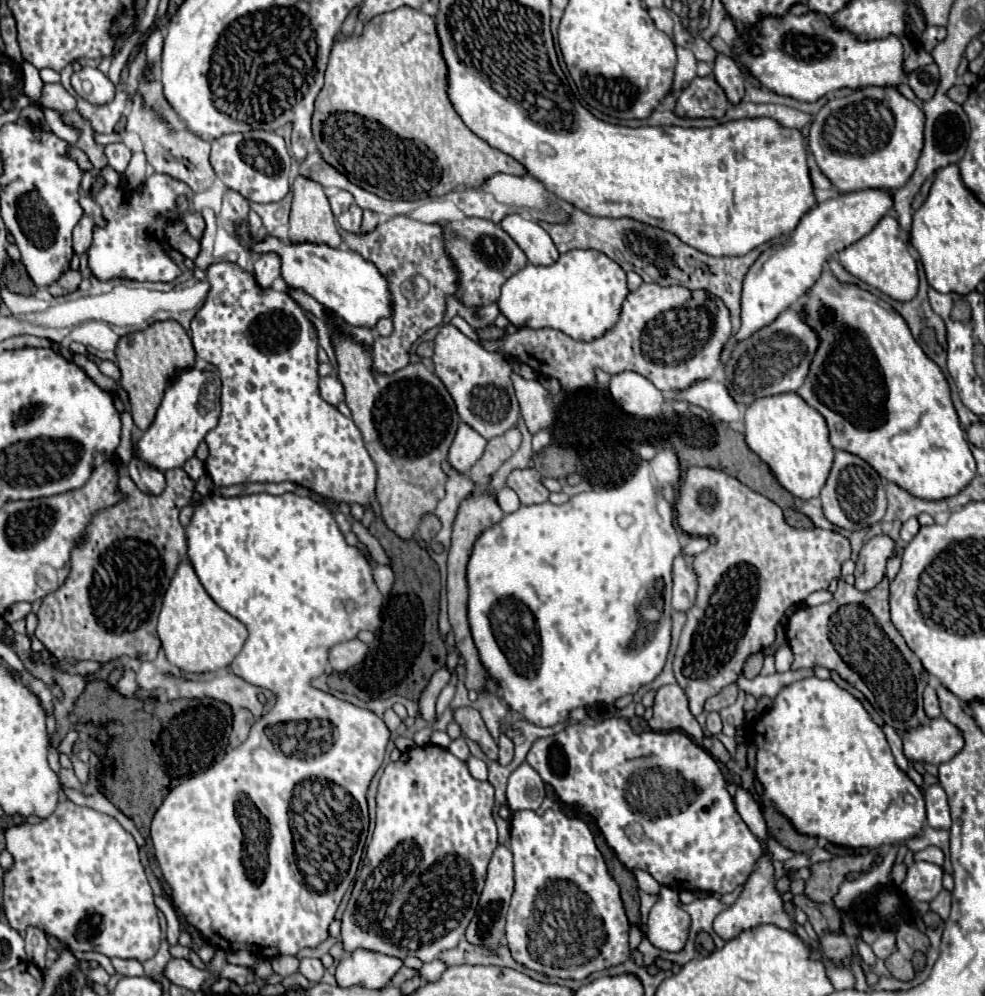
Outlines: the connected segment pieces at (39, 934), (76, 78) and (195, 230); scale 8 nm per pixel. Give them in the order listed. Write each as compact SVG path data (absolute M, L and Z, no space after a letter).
M27 928L25 936L25 950L27 950L27 960L35 962L41 970L45 968L45 952L49 948L49 940L43 930L39 928Z
M83 66L79 72L73 72L71 86L79 96L95 106L101 106L115 96L115 88L109 78L99 68L91 66Z
M187 212L187 214L185 214L185 224L187 224L187 228L189 228L189 232L191 232L193 238L201 238L201 232L203 232L203 228L205 228L205 222L203 222L201 214L191 214L191 212Z

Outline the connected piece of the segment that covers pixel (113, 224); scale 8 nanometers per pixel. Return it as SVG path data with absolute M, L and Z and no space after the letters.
M105 168L101 172L105 180L105 188L97 194L97 204L103 210L107 220L105 228L97 228L93 234L93 244L89 248L89 266L99 280L109 278L129 278L129 280L163 280L171 282L181 270L167 256L165 246L165 220L175 214L175 198L191 196L191 190L171 176L151 174L139 190L129 190L121 182L121 174L113 168Z

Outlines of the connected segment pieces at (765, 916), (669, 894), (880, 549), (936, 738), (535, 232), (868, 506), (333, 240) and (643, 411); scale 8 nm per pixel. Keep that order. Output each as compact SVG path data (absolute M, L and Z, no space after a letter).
M761 856L761 860L757 862L757 868L751 872L749 880L745 882L745 890L741 892L741 896L737 898L737 902L721 912L717 918L715 918L715 932L723 938L723 940L731 940L735 936L739 936L743 930L755 930L755 926L761 926L761 924L773 924L773 926L779 926L781 930L791 930L791 934L797 934L795 930L795 918L789 916L785 910L783 910L783 902L781 902L781 896L777 894L775 890L775 882L773 882L773 866L771 866L771 860L769 856Z
M661 886L661 902L649 912L649 942L667 952L681 952L685 948L691 916L679 906L679 894L667 886Z
M885 534L871 538L859 552L855 566L855 586L863 592L875 588L883 580L885 566L889 558L895 556L895 550L895 540L887 538Z
M943 716L929 720L903 736L903 752L909 762L943 764L963 748L961 732Z
M513 214L501 222L501 228L523 248L531 264L551 266L551 262L559 258L559 250L555 250L551 236L537 222L525 220L519 214Z
M843 450L835 452L835 462L833 462L829 480L821 490L821 502L823 502L825 518L831 524L843 530L851 530L851 532L877 524L883 518L885 508L887 508L887 500L885 500L879 474L865 460Z
M301 174L293 180L289 228L291 242L323 242L331 248L339 248L341 244L337 222L323 186Z
M637 372L613 374L609 392L625 412L639 418L655 418L665 402L663 394Z

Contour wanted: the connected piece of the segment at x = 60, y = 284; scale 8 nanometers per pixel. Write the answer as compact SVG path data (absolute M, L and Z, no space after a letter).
M67 270L55 284L49 286L49 292L53 296L65 296L65 294L71 294L73 290L77 290L79 282L81 282L81 274L75 270Z

